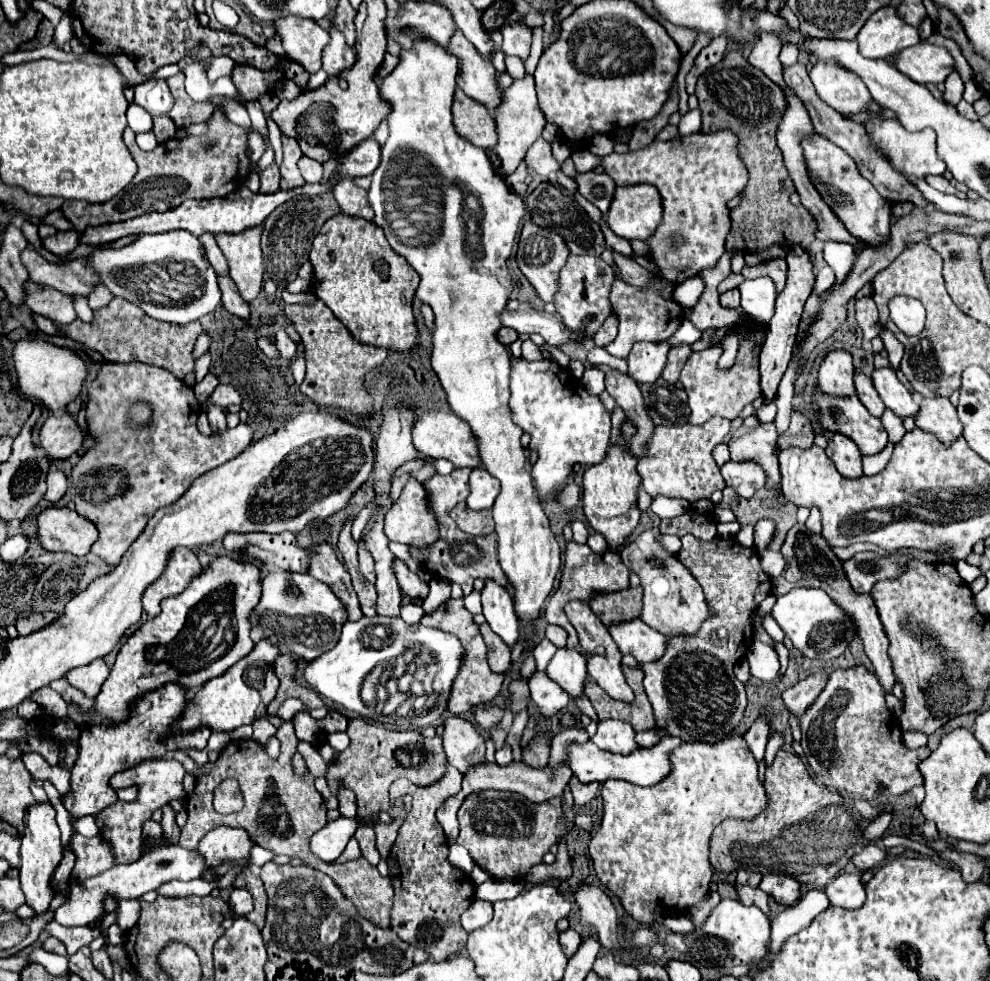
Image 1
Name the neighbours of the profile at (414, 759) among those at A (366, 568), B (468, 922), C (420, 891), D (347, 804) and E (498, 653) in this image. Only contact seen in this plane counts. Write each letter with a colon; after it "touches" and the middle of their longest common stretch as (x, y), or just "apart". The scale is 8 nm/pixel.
A: apart
B: apart
C: touches (416, 783)
D: touches (353, 793)
E: apart

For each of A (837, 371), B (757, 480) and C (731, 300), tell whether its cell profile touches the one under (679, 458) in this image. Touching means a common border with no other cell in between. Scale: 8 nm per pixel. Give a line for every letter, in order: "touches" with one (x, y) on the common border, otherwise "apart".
A: apart
B: touches (722, 477)
C: apart

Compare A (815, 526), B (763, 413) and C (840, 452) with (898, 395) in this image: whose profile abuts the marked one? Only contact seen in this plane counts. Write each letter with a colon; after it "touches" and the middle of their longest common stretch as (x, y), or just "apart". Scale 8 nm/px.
A: apart
B: apart
C: apart

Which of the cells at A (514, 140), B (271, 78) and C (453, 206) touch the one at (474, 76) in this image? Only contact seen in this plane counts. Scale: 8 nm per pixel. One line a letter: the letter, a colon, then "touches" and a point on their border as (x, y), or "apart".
A: touches (499, 104)
B: apart
C: touches (458, 63)

